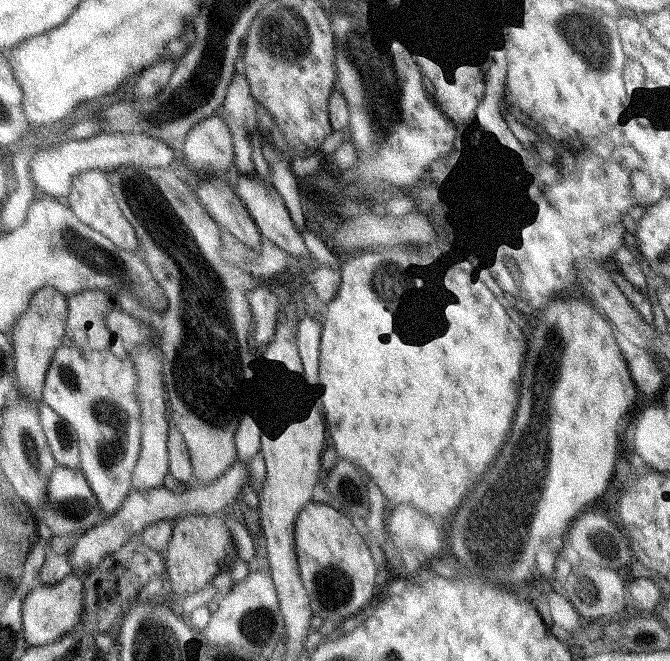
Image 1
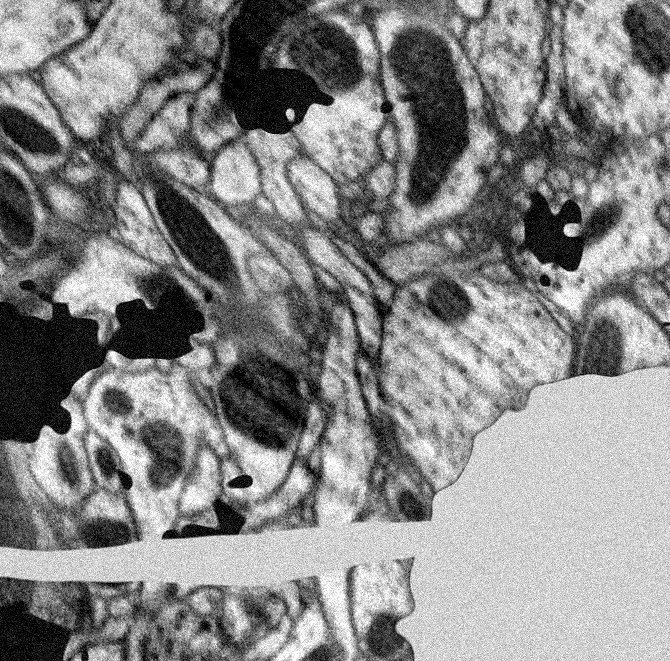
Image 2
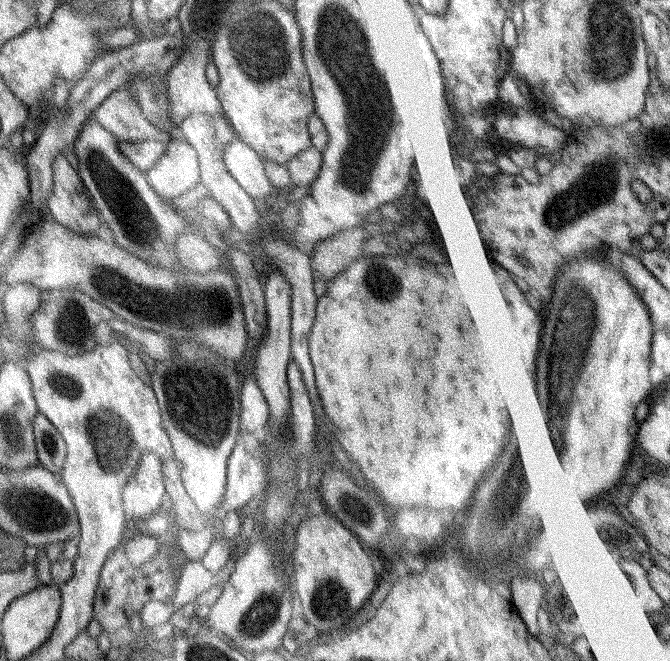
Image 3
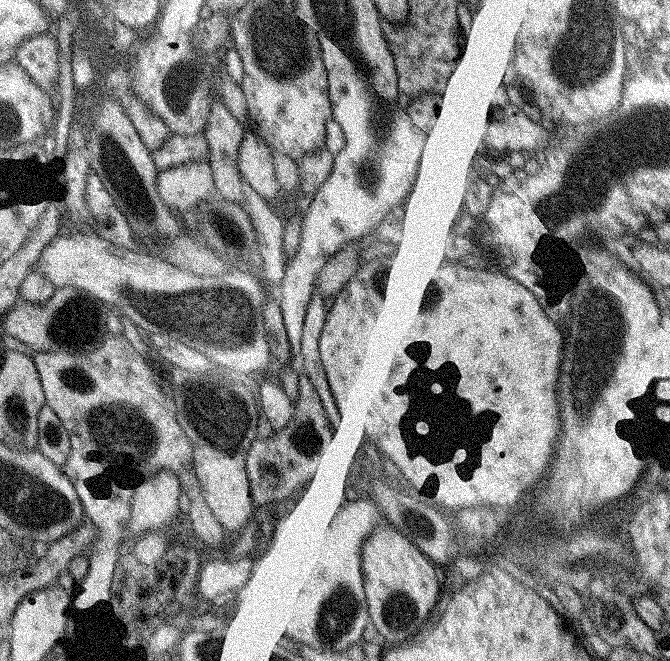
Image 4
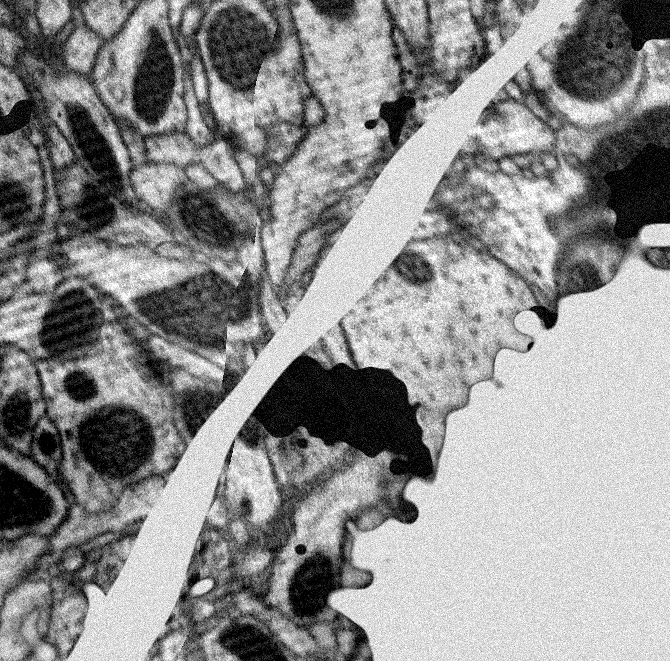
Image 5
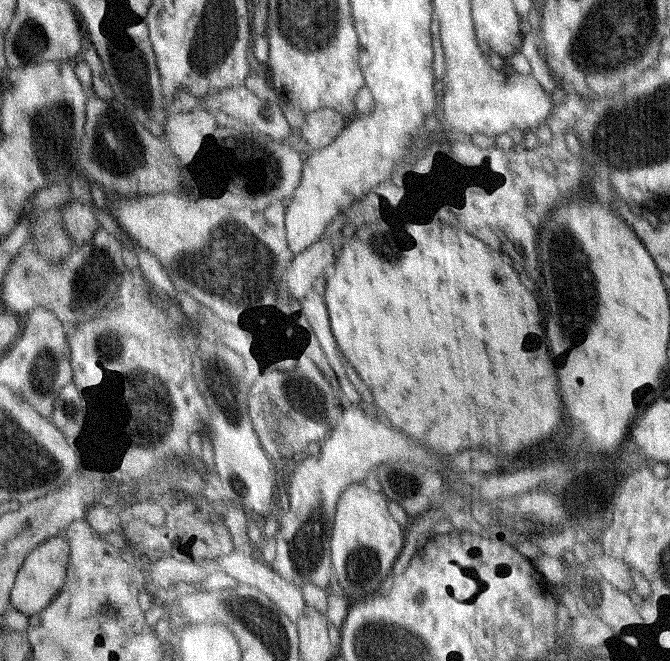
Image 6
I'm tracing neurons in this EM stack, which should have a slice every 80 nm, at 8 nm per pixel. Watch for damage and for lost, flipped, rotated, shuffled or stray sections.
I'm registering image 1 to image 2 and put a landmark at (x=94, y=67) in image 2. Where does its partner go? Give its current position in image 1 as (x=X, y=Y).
(x=67, y=46)

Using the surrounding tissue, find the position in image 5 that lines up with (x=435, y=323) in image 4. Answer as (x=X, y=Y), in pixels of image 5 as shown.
(x=437, y=299)

